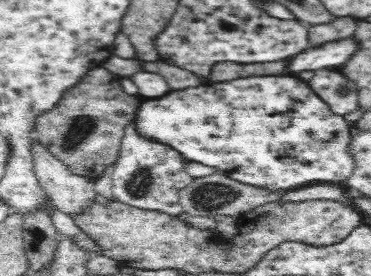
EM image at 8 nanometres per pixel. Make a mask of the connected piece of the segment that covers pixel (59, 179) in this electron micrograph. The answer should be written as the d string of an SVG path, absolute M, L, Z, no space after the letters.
M30 141L34 173L47 197L63 212L78 214L97 195L94 178L74 175L45 144Z

